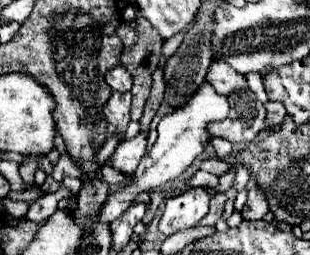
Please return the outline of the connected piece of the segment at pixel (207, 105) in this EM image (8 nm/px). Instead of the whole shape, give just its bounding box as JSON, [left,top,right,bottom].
[103,83,229,223]

